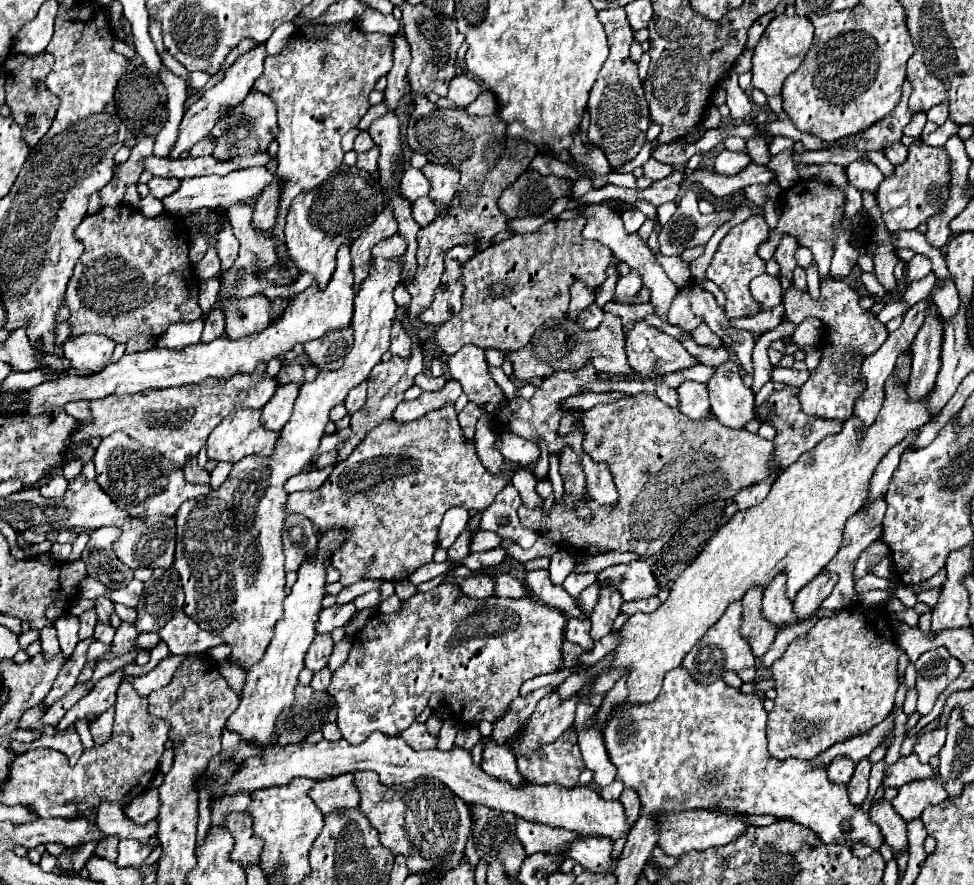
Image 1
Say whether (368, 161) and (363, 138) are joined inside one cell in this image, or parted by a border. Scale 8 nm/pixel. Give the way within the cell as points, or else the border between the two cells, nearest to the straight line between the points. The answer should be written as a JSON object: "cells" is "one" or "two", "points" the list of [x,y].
{"cells":"two","points":[[358,155],[368,152],[369,150],[371,150],[371,148],[374,148],[376,145]]}

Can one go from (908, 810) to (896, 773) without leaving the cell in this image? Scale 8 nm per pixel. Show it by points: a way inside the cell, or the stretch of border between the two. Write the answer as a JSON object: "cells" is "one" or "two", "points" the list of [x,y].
{"cells":"two","points":[[898,789],[901,788],[901,786],[904,786],[905,784],[914,782],[915,780],[934,778],[937,774]]}

